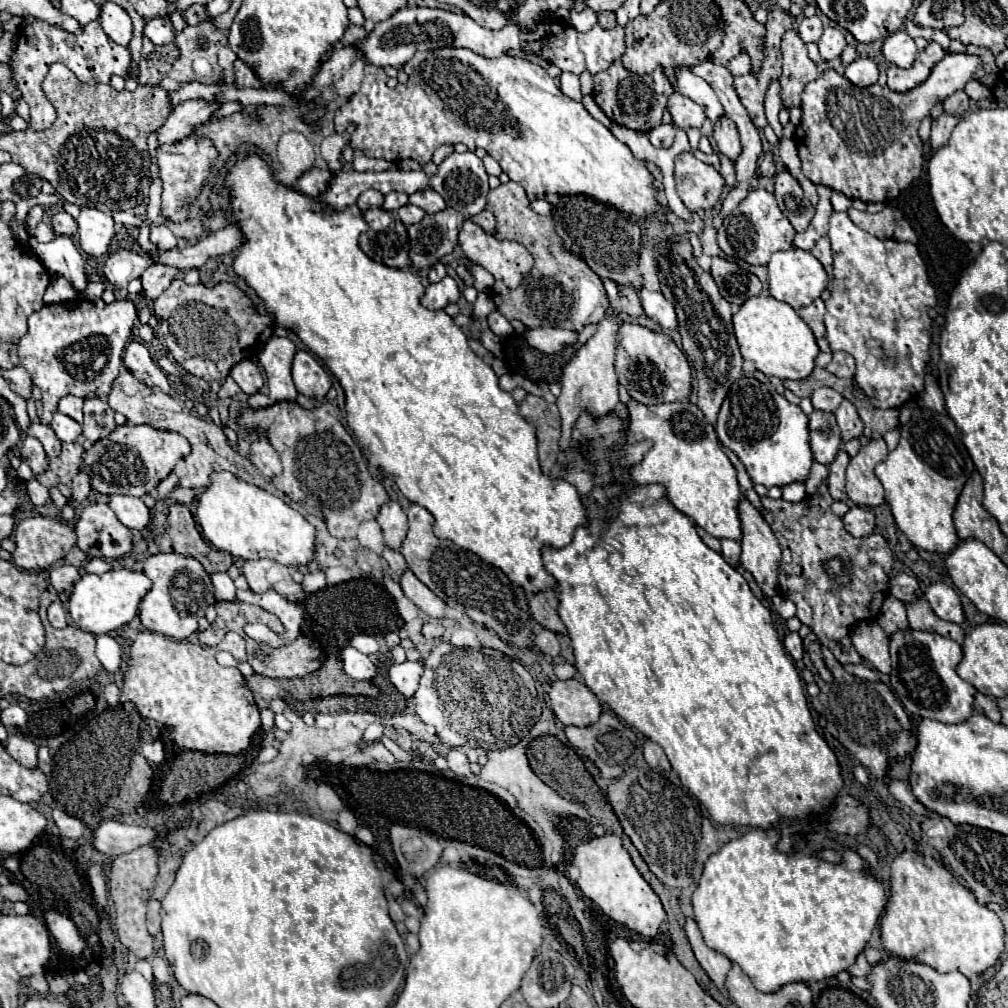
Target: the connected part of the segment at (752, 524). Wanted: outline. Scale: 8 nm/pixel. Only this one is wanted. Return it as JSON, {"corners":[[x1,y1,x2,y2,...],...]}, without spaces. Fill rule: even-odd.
{"corners":[[744,498,740,504,740,520,742,520,742,556,740,564,756,578,758,586,766,596,778,594,778,570,782,548,778,538,770,530,768,522,760,516,760,512]]}

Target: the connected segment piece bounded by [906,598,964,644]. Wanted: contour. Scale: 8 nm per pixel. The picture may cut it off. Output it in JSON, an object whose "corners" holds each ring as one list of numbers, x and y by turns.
{"corners":[[924,598,916,600,912,604,906,604,906,610,908,610,910,626,914,630,930,630,930,632,942,634,946,638,952,638,958,644,964,642,964,630,958,624,954,624,954,622,946,622,946,620,938,618]]}

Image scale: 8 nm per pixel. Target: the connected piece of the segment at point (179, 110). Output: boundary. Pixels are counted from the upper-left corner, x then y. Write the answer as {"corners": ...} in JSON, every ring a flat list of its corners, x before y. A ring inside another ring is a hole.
{"corners":[[186,100,178,104,168,116,166,124,156,130,158,142,174,144,180,138,190,136,198,126,206,124,216,114,218,106,220,102,208,102,208,100]]}

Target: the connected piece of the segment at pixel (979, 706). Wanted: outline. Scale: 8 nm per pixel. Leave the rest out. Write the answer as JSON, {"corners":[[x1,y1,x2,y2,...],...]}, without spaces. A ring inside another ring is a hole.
{"corners":[[976,694,976,702,974,702,976,712,988,716,992,722,1000,722,1000,710,996,706,996,702,984,694]]}

